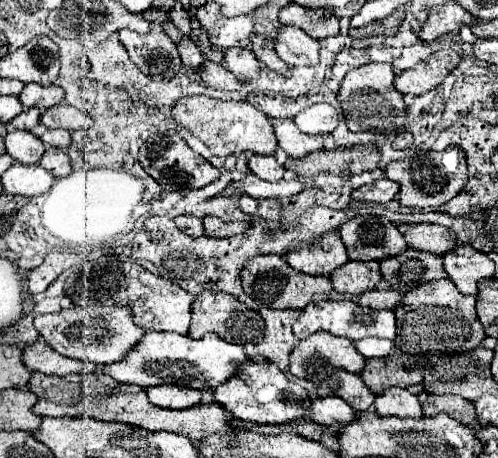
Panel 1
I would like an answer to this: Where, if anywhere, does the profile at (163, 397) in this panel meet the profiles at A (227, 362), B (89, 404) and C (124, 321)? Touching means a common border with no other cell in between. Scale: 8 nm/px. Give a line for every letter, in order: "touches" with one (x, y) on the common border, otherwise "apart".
A: touches (175, 384)
B: touches (167, 407)
C: apart

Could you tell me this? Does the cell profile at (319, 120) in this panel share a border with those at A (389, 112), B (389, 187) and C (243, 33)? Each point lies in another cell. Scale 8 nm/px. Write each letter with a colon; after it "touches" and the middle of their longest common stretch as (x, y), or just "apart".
A: touches (337, 99)
B: apart
C: apart

